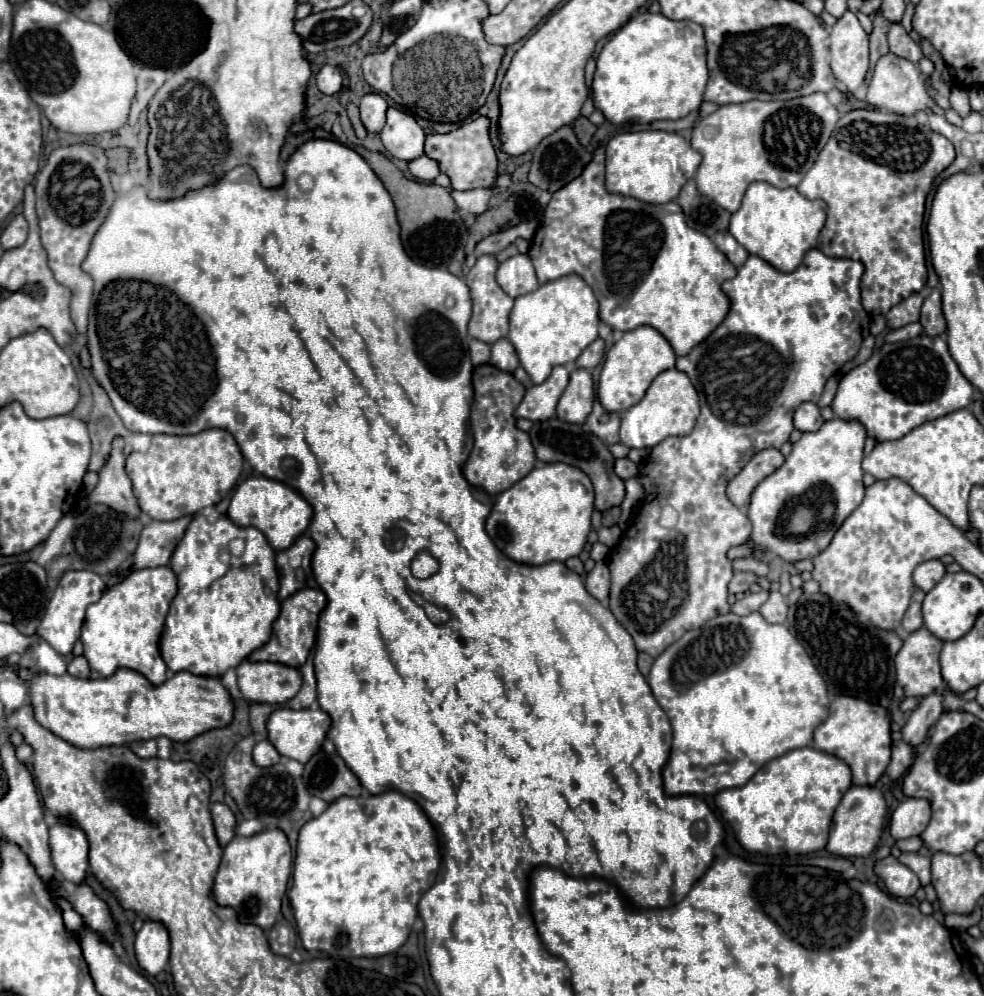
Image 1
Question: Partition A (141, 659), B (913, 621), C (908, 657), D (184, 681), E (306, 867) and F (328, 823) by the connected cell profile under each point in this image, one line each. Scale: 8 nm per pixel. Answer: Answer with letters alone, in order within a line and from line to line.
A
B
C
D
E F

